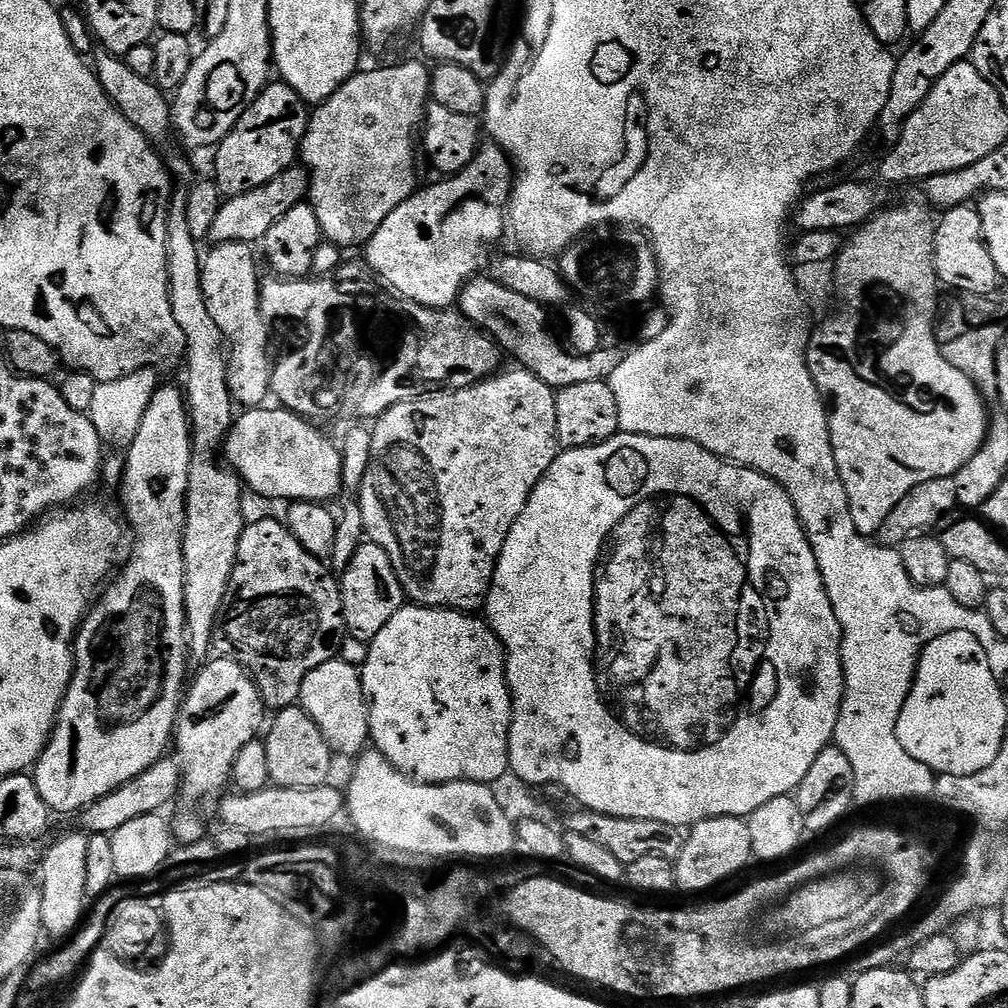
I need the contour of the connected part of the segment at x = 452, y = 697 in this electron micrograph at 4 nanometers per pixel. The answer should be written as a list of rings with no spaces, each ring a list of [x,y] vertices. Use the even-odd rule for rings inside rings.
[[[409,603],[398,609],[367,645],[368,657],[360,668],[360,681],[368,702],[371,743],[398,771],[422,784],[472,780],[490,786],[510,772],[508,730],[512,695],[504,672],[504,648],[487,619],[478,617],[454,608],[425,608]]]

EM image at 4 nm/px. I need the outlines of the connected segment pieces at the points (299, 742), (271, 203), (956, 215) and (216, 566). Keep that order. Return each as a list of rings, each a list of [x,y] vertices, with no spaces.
[[[281,708],[273,716],[276,717],[268,728],[268,736],[263,737],[269,781],[278,788],[305,788],[329,783],[334,754],[303,708]]]
[[[293,166],[287,168],[282,174],[278,174],[278,178],[270,178],[270,182],[266,182],[246,194],[238,194],[225,199],[221,203],[217,217],[214,218],[207,239],[213,245],[263,241],[270,226],[274,226],[274,222],[278,222],[278,218],[282,218],[282,214],[286,214],[286,210],[294,210],[294,206],[305,203],[309,179],[310,177],[303,167]]]
[[[972,206],[947,209],[936,226],[936,279],[948,288],[957,288],[960,294],[990,294],[1001,283],[1000,271],[990,258],[984,241],[979,211]]]
[[[176,190],[173,191],[169,202],[168,202],[168,221],[166,222],[166,234],[168,237],[166,238],[166,246],[168,247],[168,293],[170,294],[170,310],[174,310],[174,322],[178,322],[178,326],[182,326],[182,334],[184,335],[184,346],[185,346],[185,353],[182,357],[182,365],[184,364],[184,384],[182,383],[182,391],[186,397],[186,403],[190,409],[190,435],[192,437],[192,465],[190,466],[190,470],[188,471],[188,495],[184,497],[184,623],[186,625],[186,639],[188,641],[188,651],[191,653],[193,657],[196,656],[204,656],[207,657],[212,648],[212,628],[216,625],[216,615],[220,612],[220,602],[224,597],[226,592],[226,586],[228,585],[228,578],[232,573],[232,567],[236,562],[236,550],[238,548],[238,542],[240,541],[240,535],[244,532],[244,526],[246,523],[246,517],[244,517],[244,512],[240,509],[240,490],[242,491],[242,481],[239,476],[234,473],[232,468],[225,466],[223,463],[216,464],[216,454],[218,458],[218,453],[221,451],[222,448],[222,441],[224,440],[225,436],[229,432],[232,427],[234,421],[234,413],[232,414],[232,408],[234,409],[234,401],[232,395],[230,394],[230,388],[228,386],[228,358],[226,355],[226,345],[224,343],[224,336],[218,330],[218,322],[214,322],[214,318],[210,318],[210,310],[206,310],[206,298],[202,294],[202,274],[200,273],[200,265],[202,263],[202,248],[200,252],[201,245],[196,241],[193,234],[190,234],[189,231],[189,223],[186,222],[186,206],[187,206],[187,191],[184,190]]]

